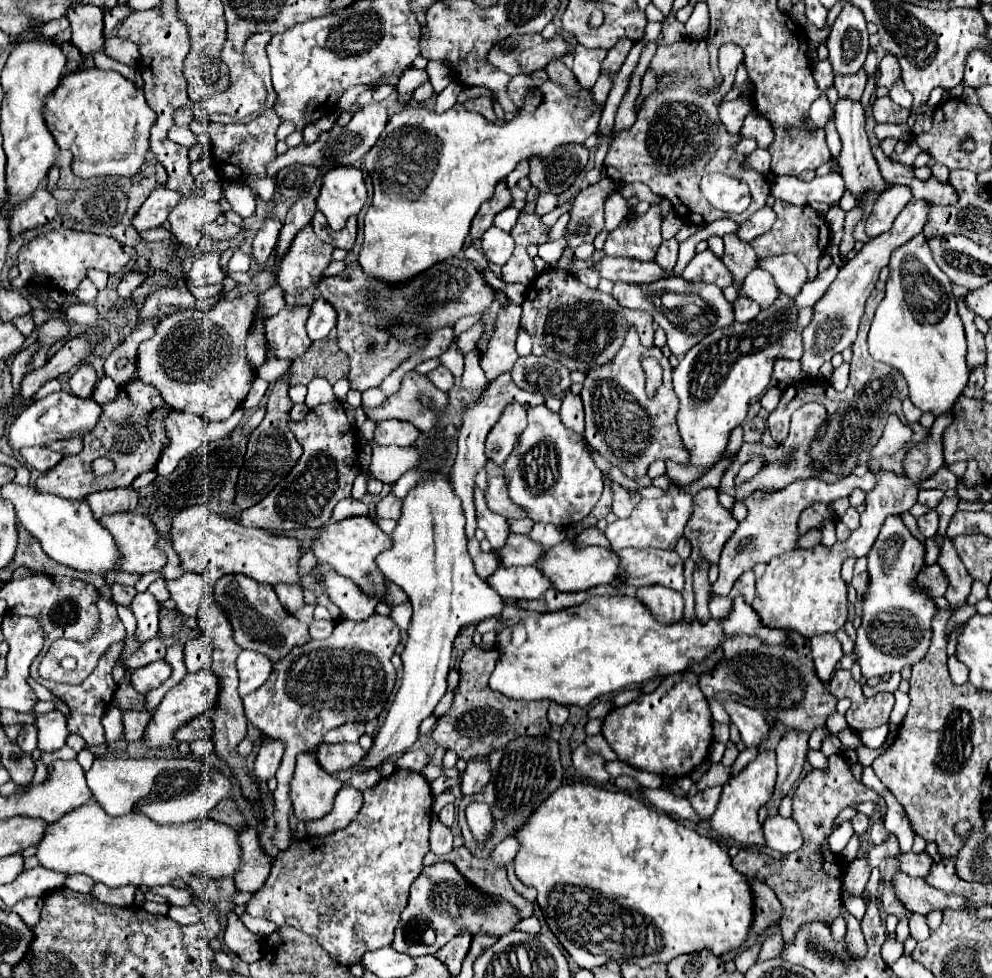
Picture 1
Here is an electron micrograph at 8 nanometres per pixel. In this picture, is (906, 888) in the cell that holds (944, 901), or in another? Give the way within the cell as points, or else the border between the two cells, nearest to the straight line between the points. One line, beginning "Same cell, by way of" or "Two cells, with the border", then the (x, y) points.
Same cell, by way of (924, 891)

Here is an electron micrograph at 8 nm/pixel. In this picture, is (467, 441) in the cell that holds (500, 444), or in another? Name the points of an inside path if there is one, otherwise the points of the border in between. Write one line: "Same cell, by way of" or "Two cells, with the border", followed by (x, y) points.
Two cells, with the border (487, 460), (485, 459), (485, 437), (492, 429), (492, 426), (496, 424), (498, 418), (500, 418), (505, 405), (519, 402), (527, 409)

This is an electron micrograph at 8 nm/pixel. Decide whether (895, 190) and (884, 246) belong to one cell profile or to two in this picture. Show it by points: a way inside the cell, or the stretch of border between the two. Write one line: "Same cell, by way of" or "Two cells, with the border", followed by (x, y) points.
Two cells, with the border (869, 239), (876, 239), (888, 232), (894, 225), (898, 214), (913, 199)

